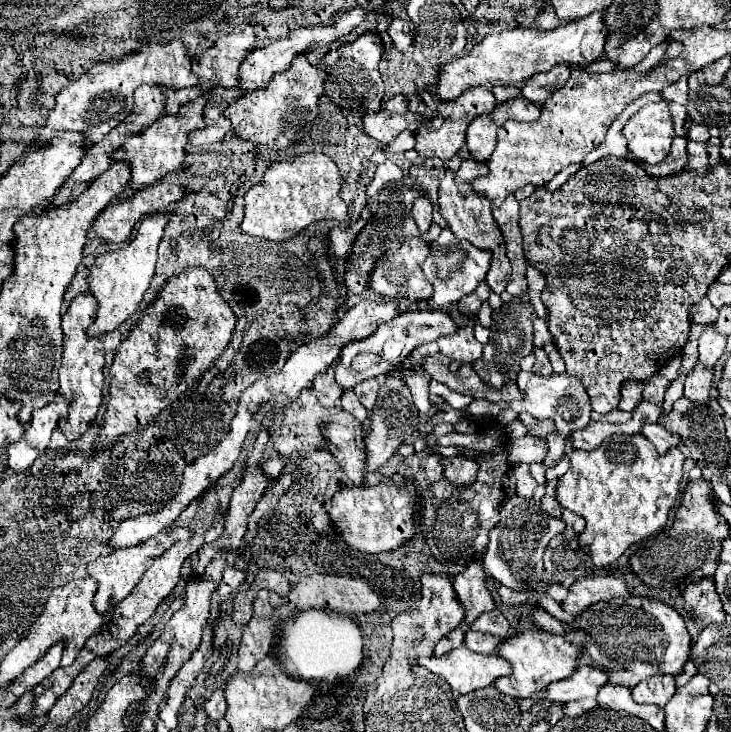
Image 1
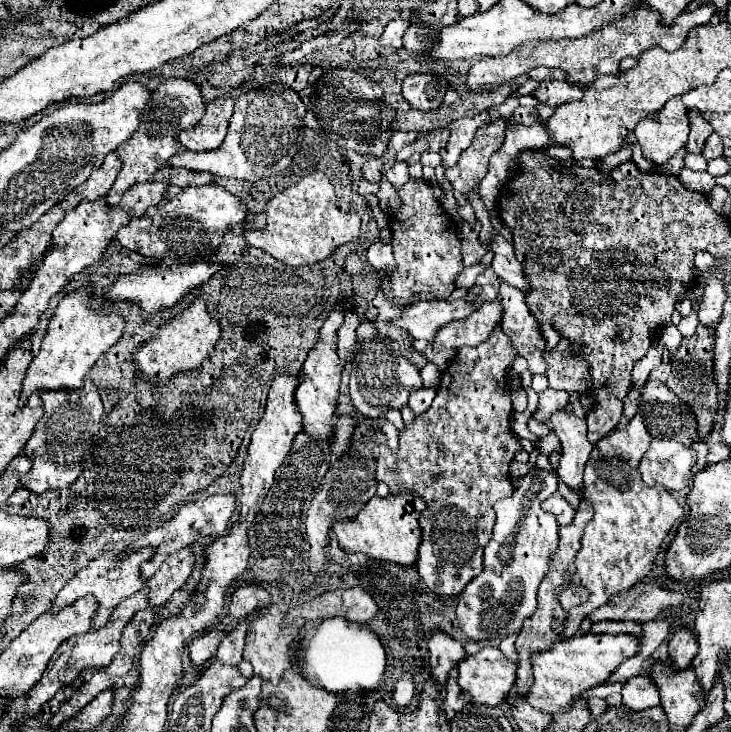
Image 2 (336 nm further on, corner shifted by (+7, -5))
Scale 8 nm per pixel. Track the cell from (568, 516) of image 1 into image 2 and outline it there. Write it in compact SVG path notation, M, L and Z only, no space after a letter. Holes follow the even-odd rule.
M554 412L550 416L552 430L562 442L562 458L558 466L560 480L574 492L582 492L582 472L590 460L592 444L586 440L586 420L570 416L568 412Z

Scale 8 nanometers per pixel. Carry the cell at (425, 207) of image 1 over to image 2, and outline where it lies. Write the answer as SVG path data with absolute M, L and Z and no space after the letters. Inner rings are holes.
M396 162L388 172L386 172L386 178L388 182L400 190L408 180L410 180L410 174L408 174L408 164L406 162Z

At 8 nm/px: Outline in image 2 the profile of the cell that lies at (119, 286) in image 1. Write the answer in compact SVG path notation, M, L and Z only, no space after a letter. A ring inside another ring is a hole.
M82 286L66 294L56 306L54 316L48 322L48 332L44 336L42 348L28 366L20 402L26 404L28 396L36 390L60 390L60 388L78 388L82 386L84 376L90 372L94 362L114 346L124 330L124 318L120 314L100 314L94 310L94 292L90 286Z

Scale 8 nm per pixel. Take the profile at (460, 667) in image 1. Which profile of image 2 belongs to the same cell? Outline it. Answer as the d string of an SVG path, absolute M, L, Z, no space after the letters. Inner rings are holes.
M484 646L478 654L466 656L464 660L458 662L458 686L466 690L474 702L484 704L484 706L498 706L506 694L510 692L514 680L516 680L516 662L506 658L500 648L494 646Z

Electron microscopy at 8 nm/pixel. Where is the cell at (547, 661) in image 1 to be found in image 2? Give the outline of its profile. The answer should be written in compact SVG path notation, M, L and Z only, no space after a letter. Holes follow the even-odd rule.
M582 634L560 642L554 642L548 650L532 654L534 682L526 692L526 702L540 712L564 712L570 708L576 696L582 696L588 688L608 680L608 676L620 666L622 660L638 652L638 638L632 634Z

